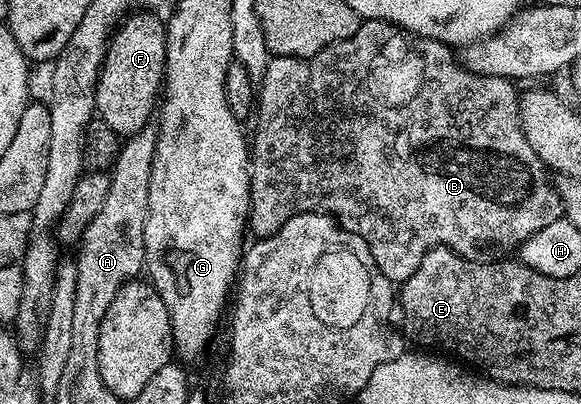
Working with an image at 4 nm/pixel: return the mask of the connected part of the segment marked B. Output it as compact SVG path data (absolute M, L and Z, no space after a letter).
M362 20L359 30L354 36L346 40L337 40L334 44L327 45L323 50L319 50L319 54L314 56L273 56L269 61L269 65L265 67L264 78L259 81L259 109L255 114L255 120L257 116L257 134L254 138L252 135L251 138L248 231L257 238L270 236L280 230L283 222L287 222L292 216L298 216L301 212L324 212L326 216L332 216L342 228L359 234L359 238L363 238L363 242L367 242L367 246L371 250L379 270L389 281L403 282L407 278L411 278L411 274L415 274L415 270L419 270L419 262L423 262L423 258L432 248L450 248L452 252L457 253L458 256L466 256L468 260L484 257L484 252L501 252L497 254L505 254L508 253L505 252L508 248L513 248L513 250L520 249L522 242L527 238L531 238L539 230L543 230L543 226L551 226L551 222L562 219L563 205L561 203L560 191L555 187L555 184L549 181L550 173L547 171L545 163L539 158L539 154L535 154L531 142L527 142L527 138L523 134L518 85L514 81L507 79L506 76L484 76L478 72L473 72L470 68L465 67L464 63L459 62L458 57L456 60L453 57L453 52L454 49L448 44L441 44L437 40L417 36L414 32L409 32L406 28L389 24L385 20Z

